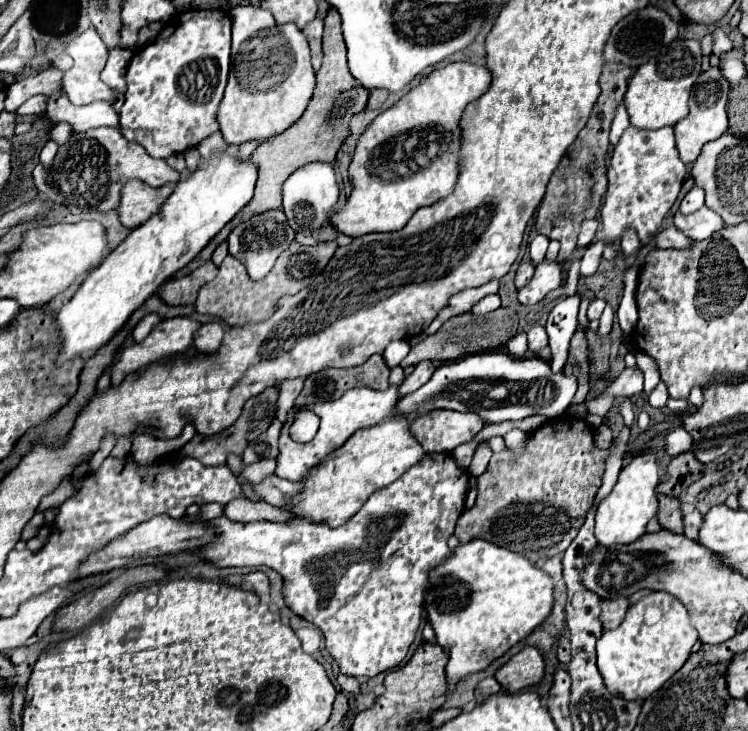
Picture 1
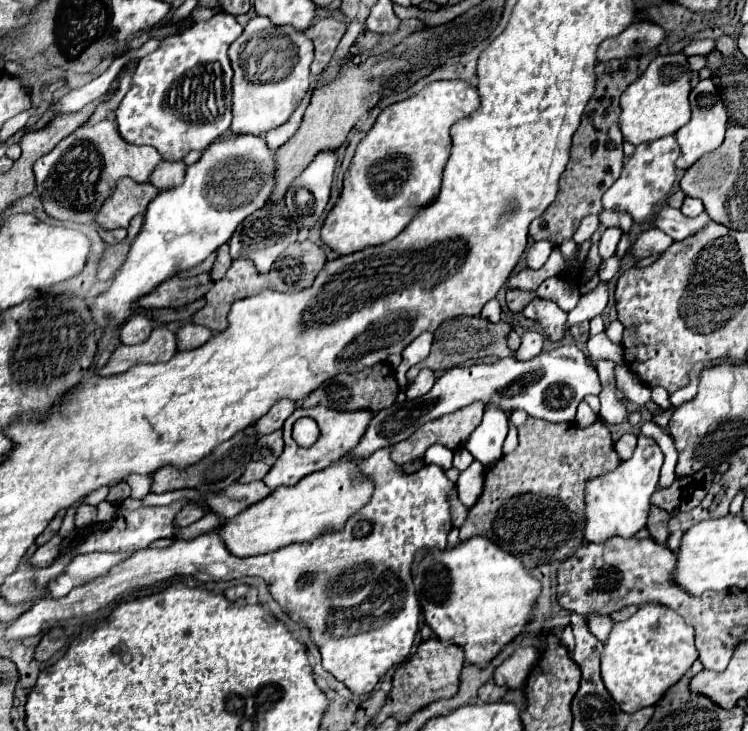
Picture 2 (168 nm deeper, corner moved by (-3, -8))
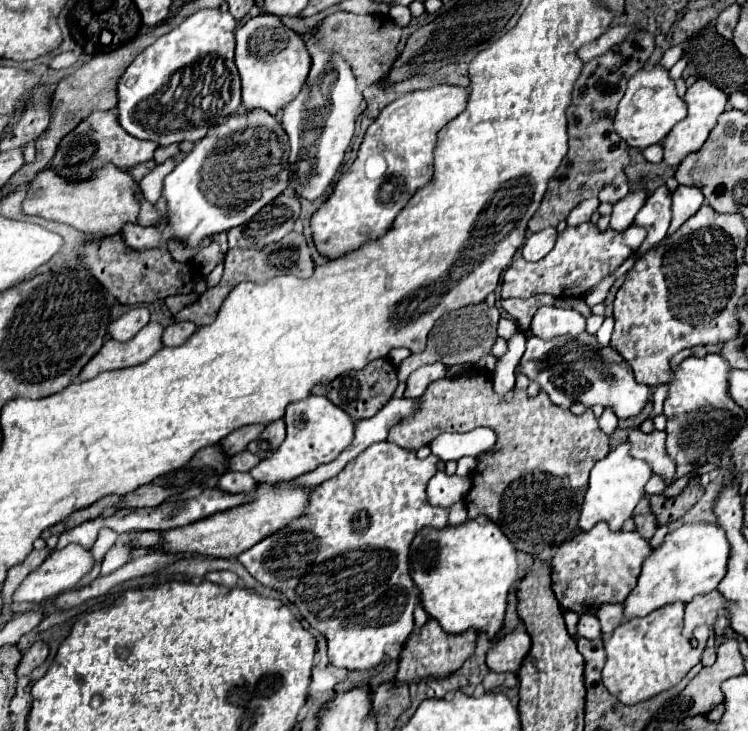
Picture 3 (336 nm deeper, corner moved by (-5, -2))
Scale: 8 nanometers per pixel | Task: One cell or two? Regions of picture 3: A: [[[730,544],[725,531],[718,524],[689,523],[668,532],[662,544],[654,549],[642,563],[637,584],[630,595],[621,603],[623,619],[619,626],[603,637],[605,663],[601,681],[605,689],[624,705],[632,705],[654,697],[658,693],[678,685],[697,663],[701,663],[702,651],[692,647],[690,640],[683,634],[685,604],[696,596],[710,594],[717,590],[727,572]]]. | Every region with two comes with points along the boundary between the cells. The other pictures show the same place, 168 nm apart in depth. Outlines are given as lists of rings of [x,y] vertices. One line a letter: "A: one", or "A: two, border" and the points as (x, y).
A: two, border (685, 603), (673, 600), (643, 616), (634, 617), (628, 622), (621, 624)

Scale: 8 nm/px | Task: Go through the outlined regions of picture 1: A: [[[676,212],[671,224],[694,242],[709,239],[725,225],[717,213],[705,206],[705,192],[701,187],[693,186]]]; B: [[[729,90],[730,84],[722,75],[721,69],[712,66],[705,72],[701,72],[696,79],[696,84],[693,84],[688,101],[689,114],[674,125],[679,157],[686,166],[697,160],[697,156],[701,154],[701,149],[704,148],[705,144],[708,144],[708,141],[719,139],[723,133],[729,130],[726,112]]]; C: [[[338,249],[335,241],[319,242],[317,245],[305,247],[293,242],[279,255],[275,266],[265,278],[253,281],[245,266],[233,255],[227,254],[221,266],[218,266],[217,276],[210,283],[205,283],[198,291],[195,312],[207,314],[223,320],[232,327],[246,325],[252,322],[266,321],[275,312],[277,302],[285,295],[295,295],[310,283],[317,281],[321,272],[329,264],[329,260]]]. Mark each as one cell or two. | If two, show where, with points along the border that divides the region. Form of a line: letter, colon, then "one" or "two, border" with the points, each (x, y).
A: two, border (704, 206), (688, 214), (679, 212)
B: one
C: one

